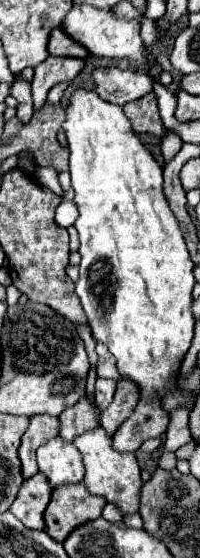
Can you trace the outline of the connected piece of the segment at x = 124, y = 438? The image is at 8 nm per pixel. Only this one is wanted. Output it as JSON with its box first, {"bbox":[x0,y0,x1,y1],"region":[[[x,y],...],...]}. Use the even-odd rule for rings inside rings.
{"bbox":[113,401,169,453],"region":[[[139,401],[133,415],[113,435],[113,449],[135,453],[145,439],[161,437],[167,431],[169,413],[161,409],[161,401]]]}

